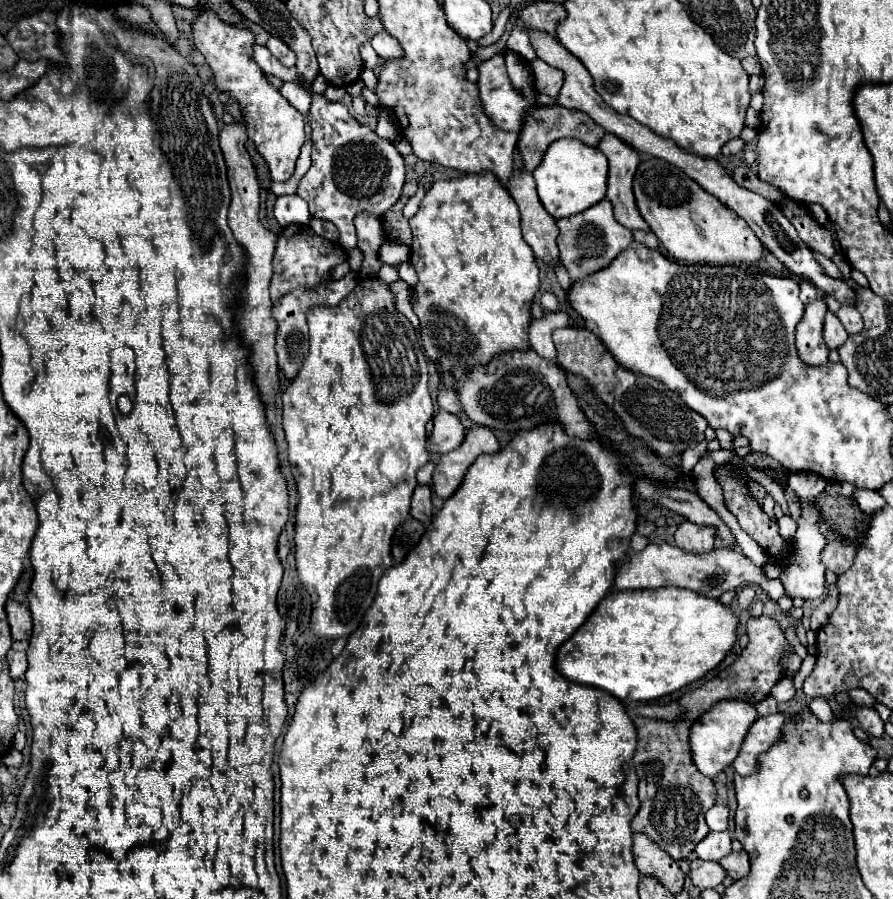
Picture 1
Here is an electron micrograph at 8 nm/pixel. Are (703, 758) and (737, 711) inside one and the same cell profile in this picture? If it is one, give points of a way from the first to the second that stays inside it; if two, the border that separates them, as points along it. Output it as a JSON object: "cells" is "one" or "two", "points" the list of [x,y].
{"cells":"one","points":[[710,743]]}

